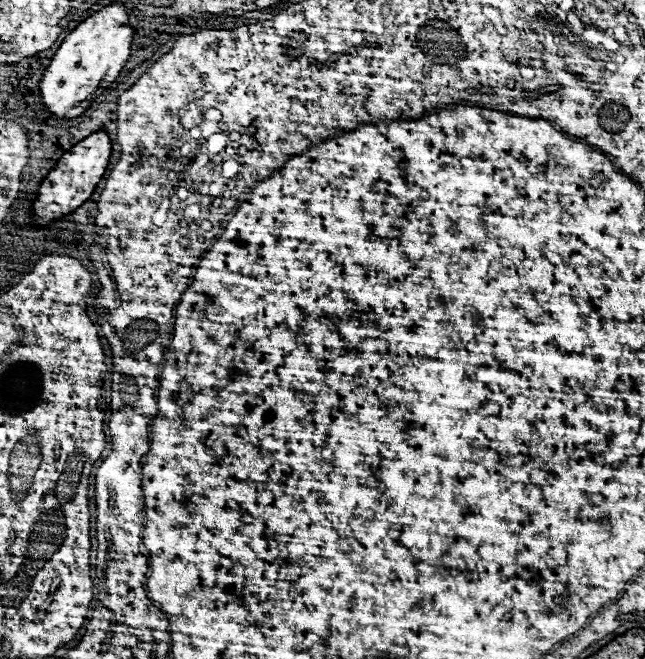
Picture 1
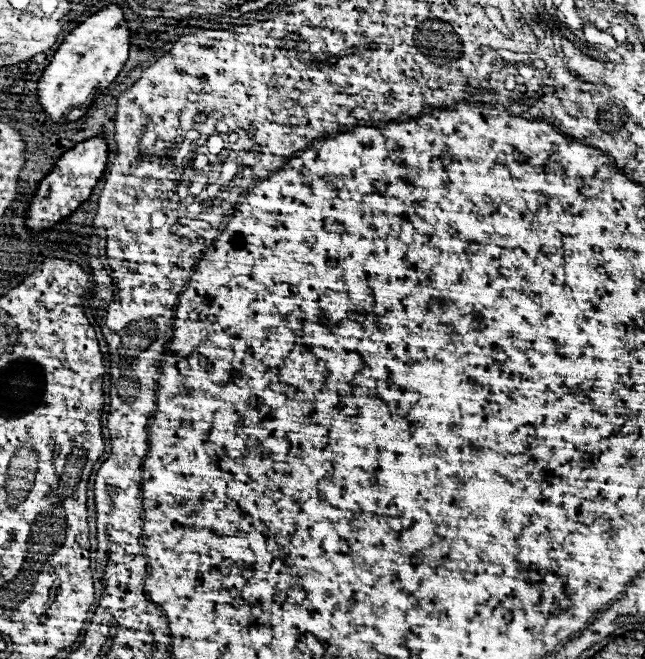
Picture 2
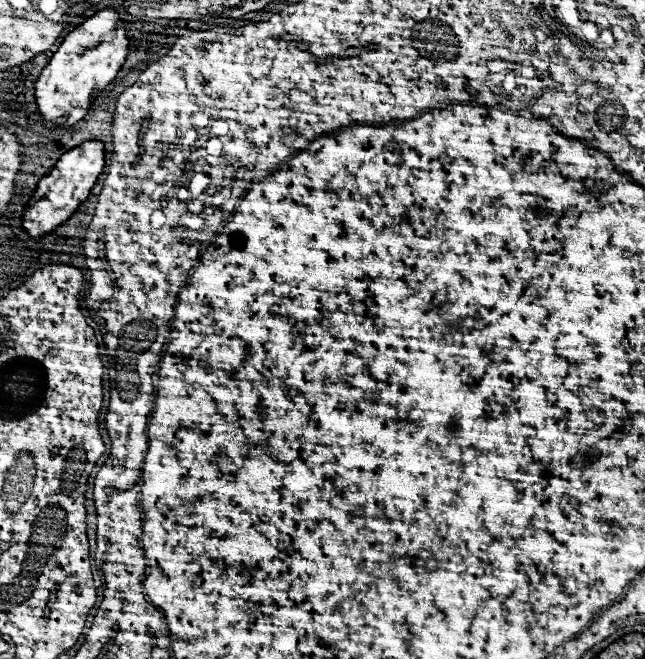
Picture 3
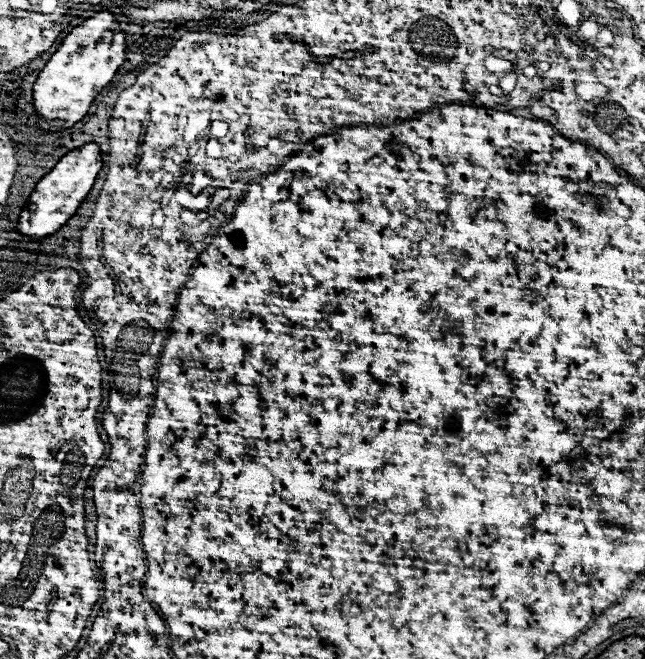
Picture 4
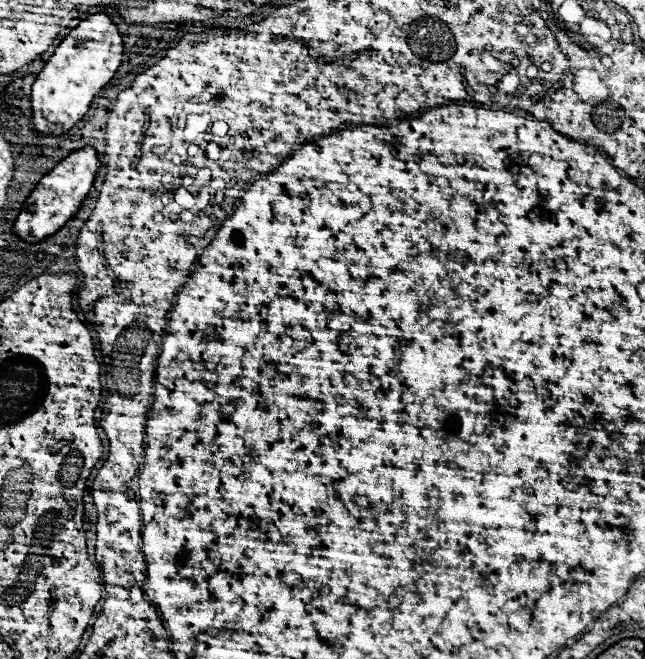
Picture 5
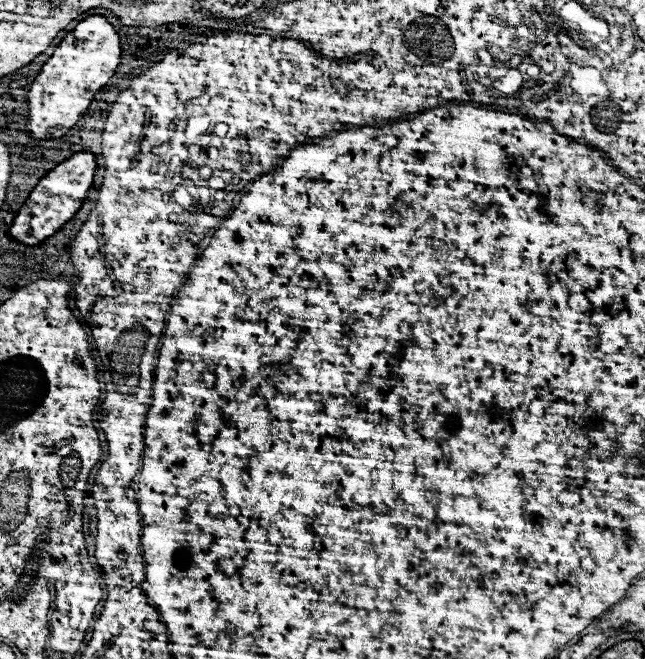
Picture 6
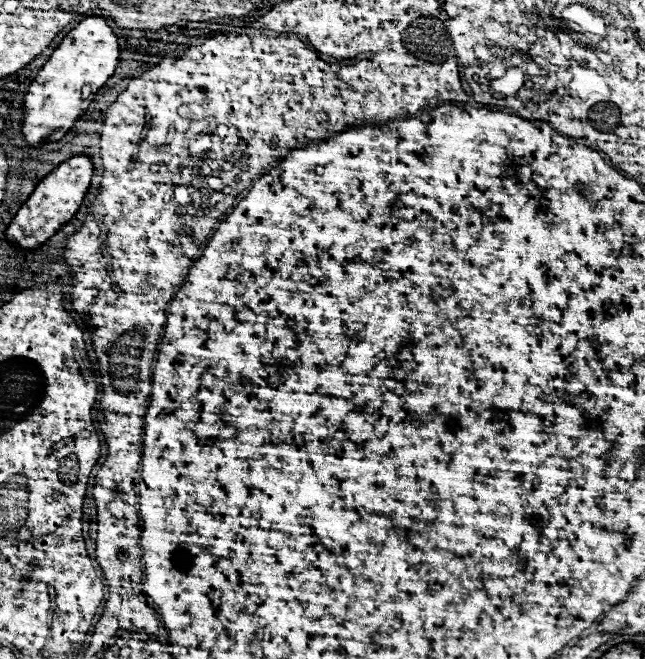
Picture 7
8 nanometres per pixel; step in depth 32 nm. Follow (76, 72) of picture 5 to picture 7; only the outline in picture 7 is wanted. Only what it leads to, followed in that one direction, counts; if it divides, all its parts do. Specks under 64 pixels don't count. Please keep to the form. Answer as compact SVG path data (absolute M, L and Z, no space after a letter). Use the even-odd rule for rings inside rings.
M90 16L70 30L60 46L52 52L48 62L42 66L34 82L24 96L24 116L22 116L22 136L28 146L38 146L42 142L58 142L74 122L88 110L94 94L106 84L114 74L118 64L118 38L104 18ZM90 86L90 94L82 100L82 88Z

